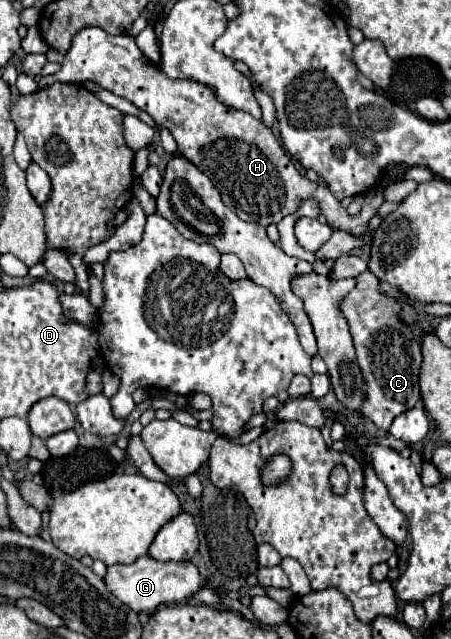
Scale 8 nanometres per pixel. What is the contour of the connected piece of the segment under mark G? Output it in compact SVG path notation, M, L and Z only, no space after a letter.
M145 555L129 565L125 563L109 565L105 583L107 583L107 589L117 599L127 603L133 611L141 613L141 611L155 611L161 603L181 603L189 599L197 589L205 587L205 577L199 573L199 569L193 563L187 563L187 561L161 563Z

